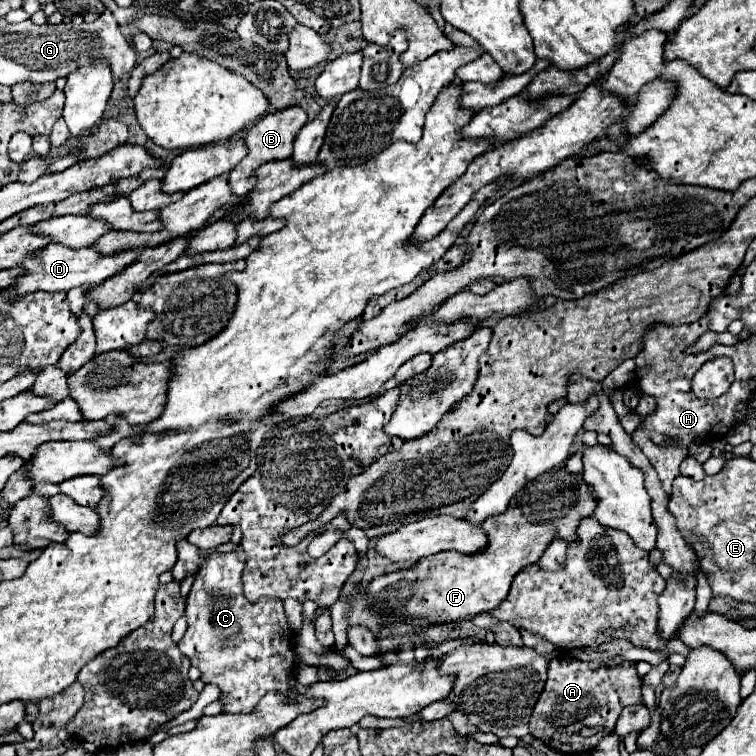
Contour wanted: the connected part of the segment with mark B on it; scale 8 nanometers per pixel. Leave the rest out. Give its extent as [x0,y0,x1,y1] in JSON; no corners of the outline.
[228,108,306,198]

